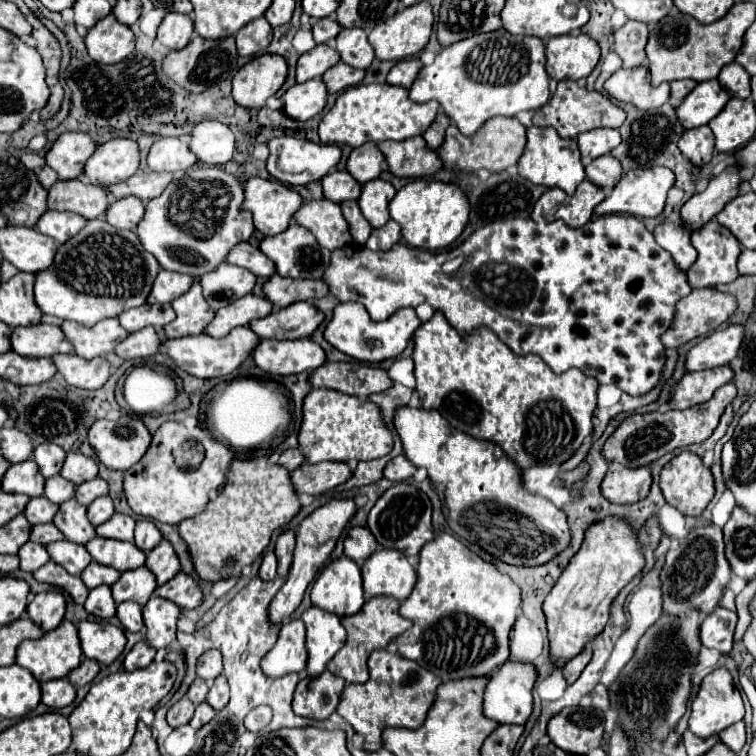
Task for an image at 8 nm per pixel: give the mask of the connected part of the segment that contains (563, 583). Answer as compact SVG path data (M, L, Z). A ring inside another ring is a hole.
M608 517L608 521L596 521L596 525L588 529L582 547L566 565L542 605L550 641L550 661L554 665L564 665L576 657L590 639L602 633L610 619L612 601L644 569L644 565L646 561L640 551L638 533L628 521Z

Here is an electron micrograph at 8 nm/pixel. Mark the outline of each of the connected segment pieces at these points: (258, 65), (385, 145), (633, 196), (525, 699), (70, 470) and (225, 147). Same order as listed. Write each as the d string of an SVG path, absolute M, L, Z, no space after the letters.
M260 55L246 63L232 79L232 97L240 107L260 109L286 81L288 65L282 55Z
M422 137L382 141L378 143L378 149L386 155L388 169L398 177L428 177L444 167L440 155L428 149Z
M650 167L650 169L630 169L622 175L620 183L614 191L596 205L596 215L610 215L610 213L626 213L634 217L658 217L664 211L666 193L674 185L674 173L668 167Z
M506 661L498 671L494 671L484 689L484 715L496 723L508 725L524 725L528 715L532 713L532 685L536 679L536 671L530 663L514 663Z
M68 453L64 467L60 471L62 477L66 477L68 481L80 485L88 479L94 479L98 475L98 463L86 455L80 453Z
M202 121L192 131L190 149L202 163L224 165L234 155L234 133L220 121Z

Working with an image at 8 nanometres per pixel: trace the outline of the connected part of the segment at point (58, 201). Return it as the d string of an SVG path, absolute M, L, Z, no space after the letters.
M78 179L58 181L48 191L48 207L54 211L72 211L86 219L98 219L106 213L110 199L102 187L82 183Z

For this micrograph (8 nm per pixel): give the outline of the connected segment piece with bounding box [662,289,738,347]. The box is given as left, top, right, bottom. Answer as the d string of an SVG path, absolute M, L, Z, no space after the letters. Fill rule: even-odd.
M692 289L692 293L684 299L678 301L676 305L676 319L670 331L666 331L662 335L662 343L664 347L682 347L684 343L696 339L696 337L704 337L710 331L714 331L716 327L720 327L738 307L738 299L730 293L722 293L718 289Z

